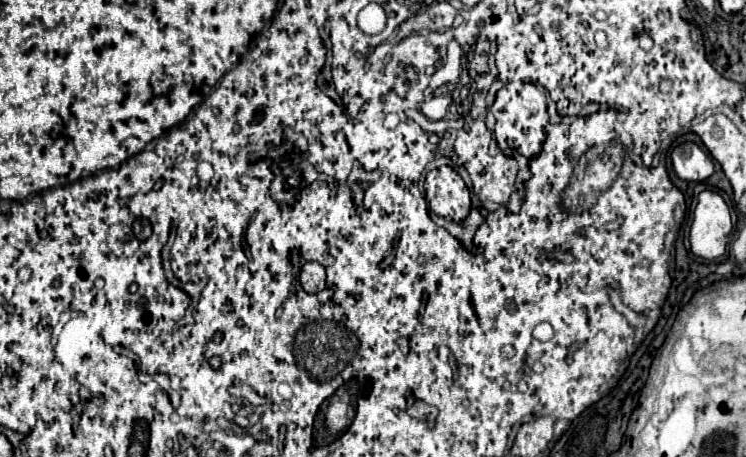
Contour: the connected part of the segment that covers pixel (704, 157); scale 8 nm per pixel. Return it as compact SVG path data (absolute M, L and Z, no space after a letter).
M695 143L677 145L671 153L671 161L681 181L707 181L713 175L711 157Z

